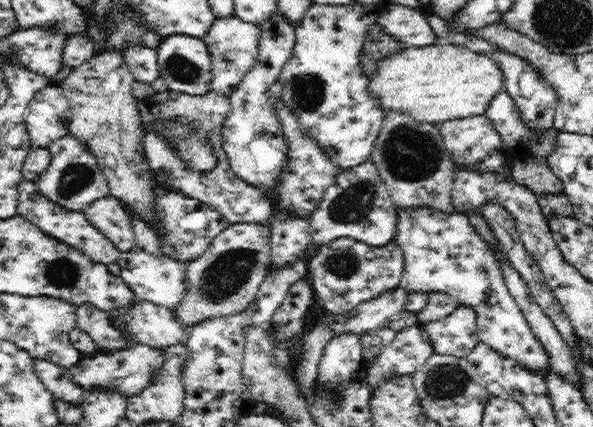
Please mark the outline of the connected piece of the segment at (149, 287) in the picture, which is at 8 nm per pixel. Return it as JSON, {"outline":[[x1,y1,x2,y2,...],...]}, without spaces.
{"outline":[[128,205,124,206,132,218,135,244,132,250,120,253,117,261,121,269,120,276,132,287,133,293,136,294,136,302,148,301,171,309,182,299,182,294,186,291,186,262,167,257,166,253,163,253,159,248,154,229,148,226,137,214,133,214,128,209]]}

